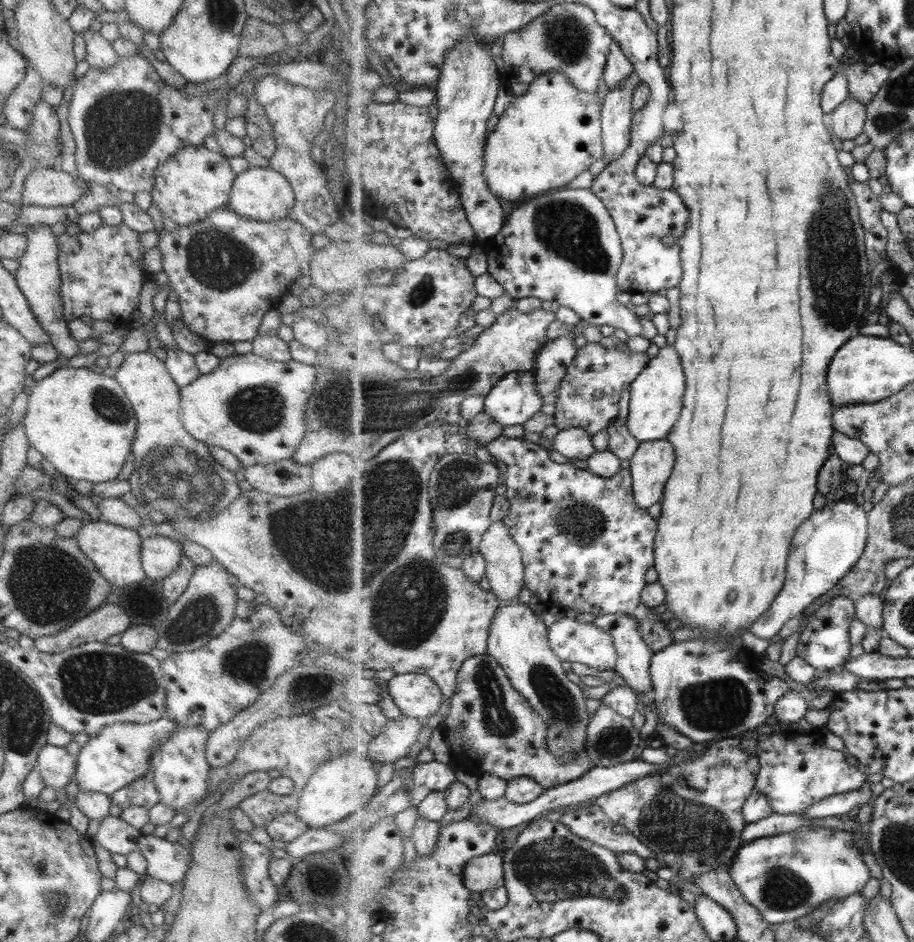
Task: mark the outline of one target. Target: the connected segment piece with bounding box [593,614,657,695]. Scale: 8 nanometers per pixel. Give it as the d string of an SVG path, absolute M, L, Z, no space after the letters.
M613 614L597 616L593 622L614 635L619 652L618 666L615 670L626 680L626 684L630 685L638 694L647 695L647 692L655 691L652 678L652 661L657 652L646 643L642 629L640 629L640 621L634 615Z

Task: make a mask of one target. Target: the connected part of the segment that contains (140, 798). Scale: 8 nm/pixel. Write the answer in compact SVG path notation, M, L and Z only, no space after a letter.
M150 764L148 774L144 774L142 778L136 778L132 784L111 794L110 798L111 803L117 804L122 810L134 805L151 809L160 803L160 795L154 782L154 766Z

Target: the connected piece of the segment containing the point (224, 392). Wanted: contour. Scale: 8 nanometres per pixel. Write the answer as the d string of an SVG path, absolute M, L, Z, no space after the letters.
M253 352L234 354L221 359L220 364L210 374L200 374L190 385L180 389L179 416L184 428L197 441L209 447L219 446L229 450L245 468L267 466L272 462L290 459L306 435L306 402L314 390L318 368L302 364L297 360L278 362L256 356Z

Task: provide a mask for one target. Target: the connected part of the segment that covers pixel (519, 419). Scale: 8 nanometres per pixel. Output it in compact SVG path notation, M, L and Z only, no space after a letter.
M532 371L511 372L488 395L485 412L504 426L524 425L545 408L545 395Z

